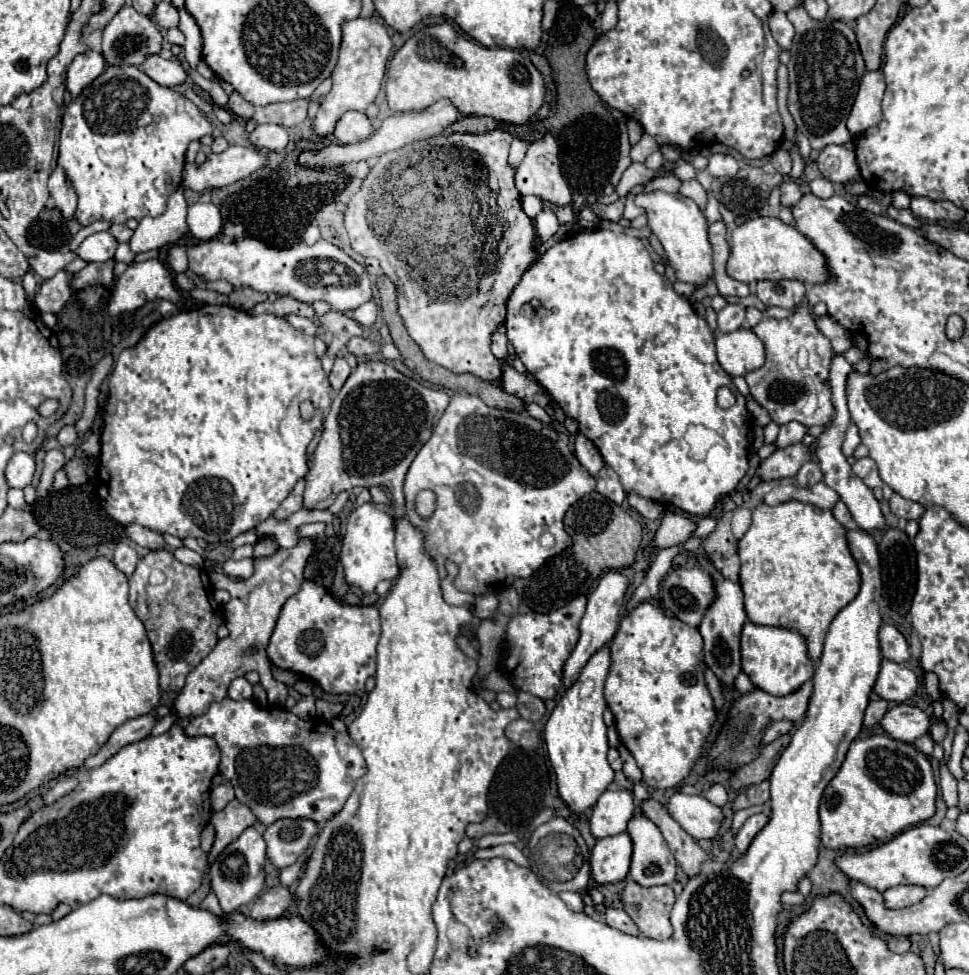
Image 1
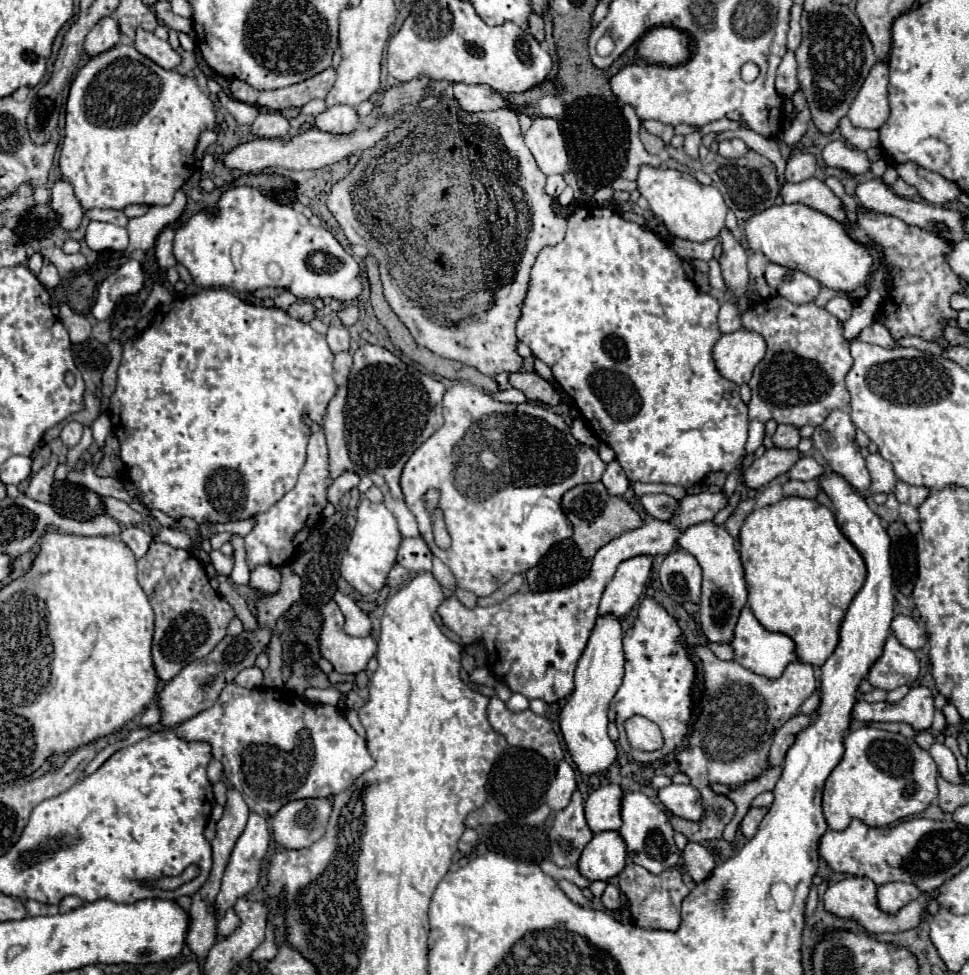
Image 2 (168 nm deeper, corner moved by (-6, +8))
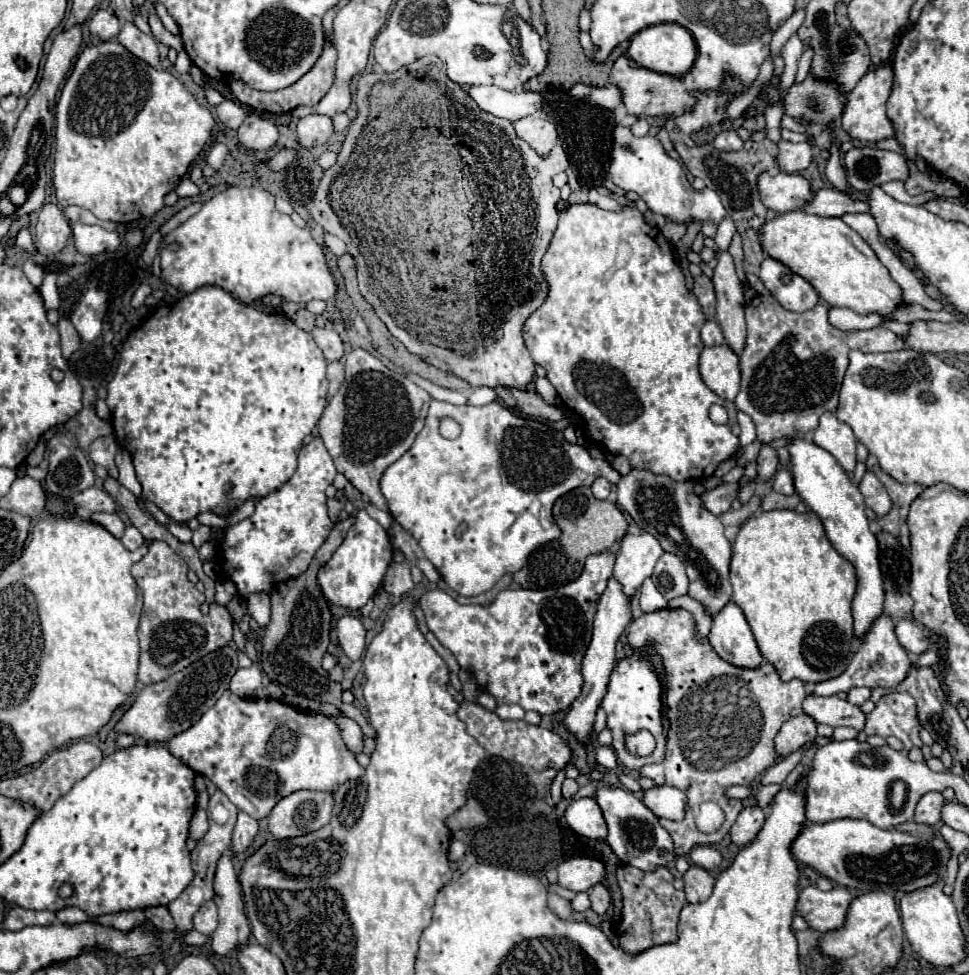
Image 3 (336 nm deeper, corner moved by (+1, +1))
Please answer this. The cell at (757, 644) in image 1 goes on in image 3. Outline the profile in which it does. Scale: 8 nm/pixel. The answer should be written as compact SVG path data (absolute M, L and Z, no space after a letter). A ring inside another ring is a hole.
M729 601L719 613L715 613L709 643L717 655L737 667L759 667L763 663L749 623L735 601Z

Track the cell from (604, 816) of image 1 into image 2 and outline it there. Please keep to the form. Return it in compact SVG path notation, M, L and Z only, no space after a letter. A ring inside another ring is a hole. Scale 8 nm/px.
M618 784L600 786L588 796L584 804L584 814L594 834L604 830L620 830L622 798L624 798L624 790Z

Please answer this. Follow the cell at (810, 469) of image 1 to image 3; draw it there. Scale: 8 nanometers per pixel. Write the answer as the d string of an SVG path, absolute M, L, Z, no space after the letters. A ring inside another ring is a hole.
M781 469L781 471L775 475L775 479L773 479L773 489L775 489L777 493L783 493L783 495L793 495L793 493L795 493L795 487L793 487L793 477L791 477L791 473L785 471L785 469Z

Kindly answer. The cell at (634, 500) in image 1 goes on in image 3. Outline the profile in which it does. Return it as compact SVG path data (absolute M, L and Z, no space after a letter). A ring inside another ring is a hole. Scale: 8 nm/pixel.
M631 469L617 483L617 503L635 519L635 523L657 535L661 547L677 555L689 577L687 595L701 601L711 615L721 611L731 599L729 563L731 543L723 535L723 523L709 509L705 509L701 497L693 491L697 481L673 481L667 475L655 475L649 469Z

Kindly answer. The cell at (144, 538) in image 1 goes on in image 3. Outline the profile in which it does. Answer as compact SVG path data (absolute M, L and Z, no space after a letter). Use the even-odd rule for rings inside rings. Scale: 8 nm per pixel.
M95 487L83 489L83 491L75 493L75 495L71 495L71 501L79 509L83 509L87 513L97 513L97 511L115 513L115 509L117 509L115 501L111 499L111 495L107 491L103 491L103 489L95 489Z

